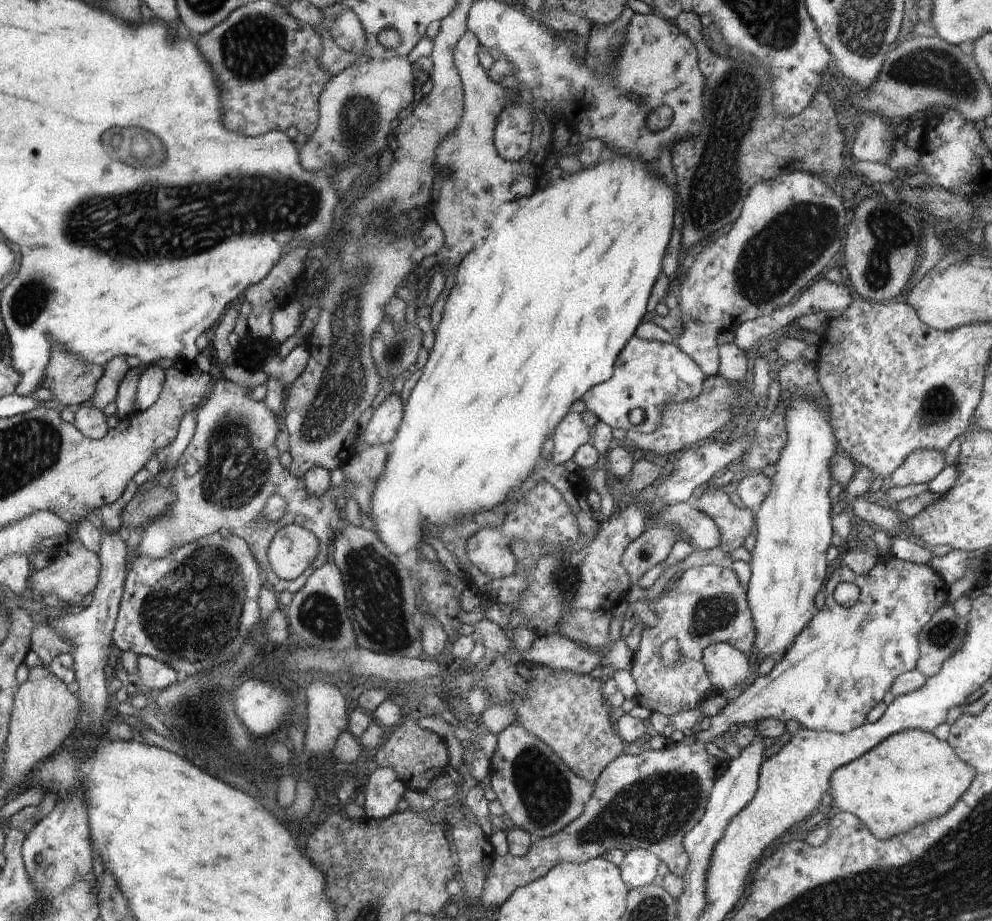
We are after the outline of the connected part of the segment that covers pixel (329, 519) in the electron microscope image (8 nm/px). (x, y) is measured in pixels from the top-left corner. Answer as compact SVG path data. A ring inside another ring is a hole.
M217 370L211 388L206 404L196 412L194 437L173 472L169 492L175 501L164 513L144 526L145 532L138 544L137 554L153 560L164 559L178 548L218 533L222 528L227 529L247 543L276 595L282 592L296 595L306 580L327 562L328 548L333 544L332 539L339 530L338 522L342 519L336 503L339 498L347 496L348 488L345 485L331 487L321 496L310 495L305 481L293 476L278 461L281 453L275 446L279 431L277 415L268 410L264 400L255 402L248 397L250 391L230 383ZM186 462L196 464L200 470L188 474ZM275 495L284 500L285 514L277 522L261 527L259 519L263 516L266 502ZM287 525L299 525L312 532L319 541L318 557L305 575L294 581L281 580L273 572L267 556L274 536Z

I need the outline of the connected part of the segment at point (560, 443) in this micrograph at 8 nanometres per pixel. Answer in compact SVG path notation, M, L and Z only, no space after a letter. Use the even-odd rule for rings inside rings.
M567 413L553 431L554 450L549 462L552 465L564 465L572 459L580 446L591 443L591 430L580 414Z

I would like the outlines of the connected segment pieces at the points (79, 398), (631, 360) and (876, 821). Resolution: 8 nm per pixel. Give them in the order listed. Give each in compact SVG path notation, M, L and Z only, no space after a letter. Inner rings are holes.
M61 343L51 344L50 361L37 385L52 392L61 408L92 400L98 380L105 374L102 365L94 365L68 351Z
M634 336L620 352L614 364L613 376L607 382L588 390L581 401L586 409L612 429L652 433L659 428L662 410L669 401L684 401L698 397L706 376L696 362L672 344L647 341ZM638 408L646 413L640 425L629 420L631 410Z
M904 730L833 773L830 788L834 799L832 810L856 816L874 837L886 841L945 816L959 802L959 796L962 797L971 788L976 778L975 768L961 760L946 741L938 740L927 731Z

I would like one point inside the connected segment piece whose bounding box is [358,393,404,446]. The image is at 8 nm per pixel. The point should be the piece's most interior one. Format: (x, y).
(384, 425)

